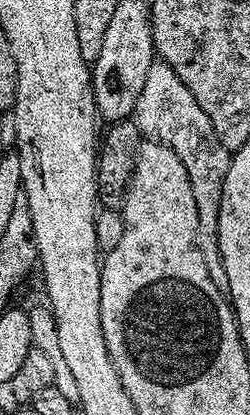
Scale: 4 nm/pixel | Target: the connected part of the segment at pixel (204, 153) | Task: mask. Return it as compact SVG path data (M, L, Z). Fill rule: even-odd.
M155 61L151 69L147 69L147 82L143 85L143 93L139 93L133 115L142 136L166 143L175 157L183 161L183 169L187 169L187 177L191 181L191 194L195 196L195 213L199 213L199 253L203 253L203 261L207 265L207 273L211 273L211 281L215 281L215 289L228 292L227 269L223 269L223 257L219 253L219 205L223 201L223 185L227 181L231 153L221 144L219 137L215 137L215 125L211 125L211 117L203 113L199 101L191 97L191 89L179 81L175 69L166 63Z

